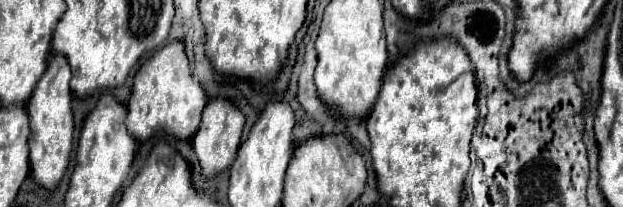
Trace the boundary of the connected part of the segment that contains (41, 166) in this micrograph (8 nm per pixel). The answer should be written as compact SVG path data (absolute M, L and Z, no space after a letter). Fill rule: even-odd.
M54 54L48 60L46 72L38 80L32 98L28 100L28 116L30 116L30 168L32 178L48 188L54 190L68 166L68 158L72 152L72 134L74 134L74 116L72 116L72 92L70 92L70 68L64 56Z

